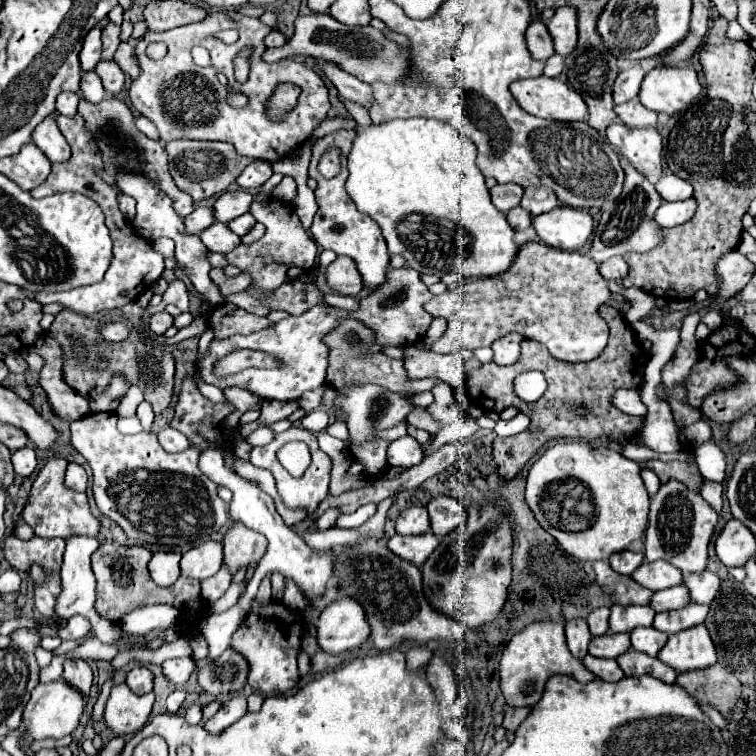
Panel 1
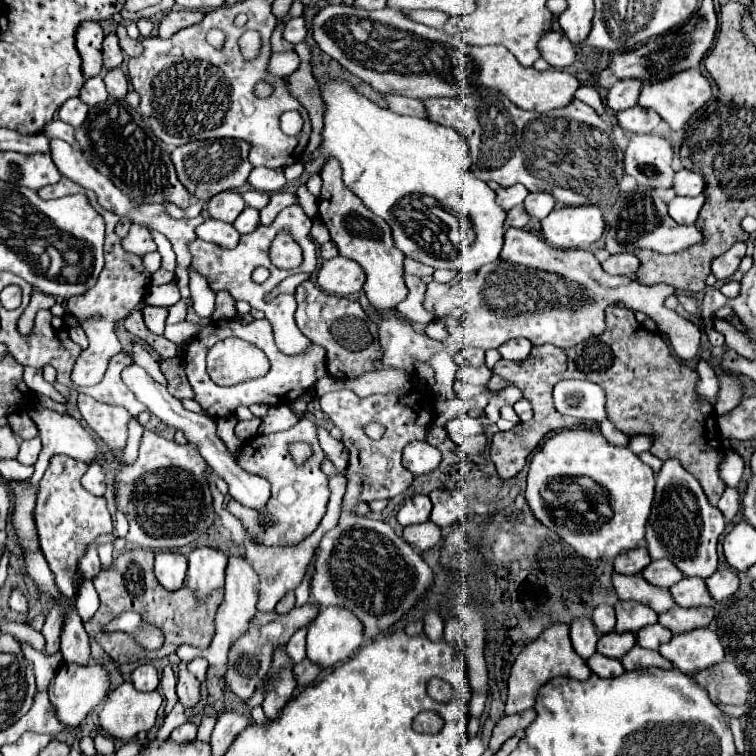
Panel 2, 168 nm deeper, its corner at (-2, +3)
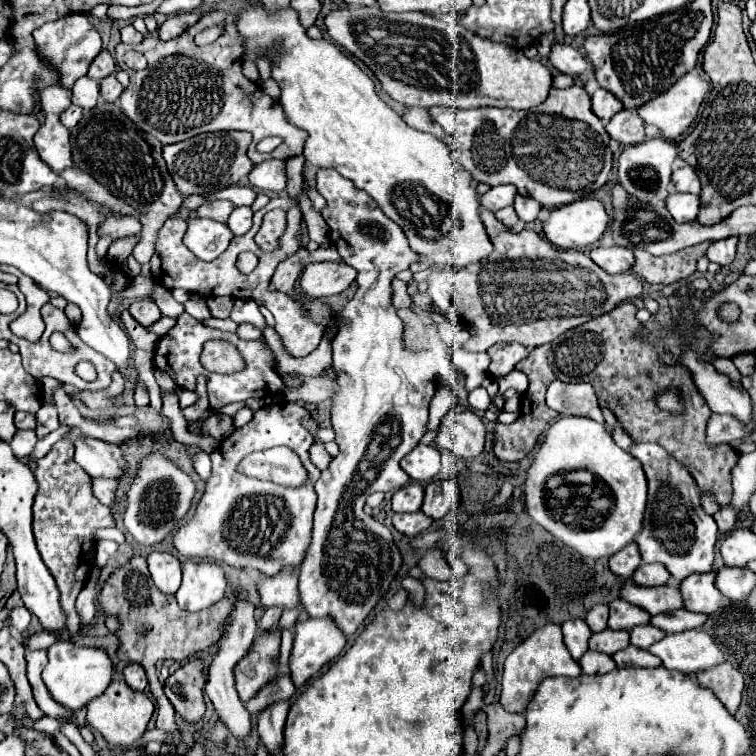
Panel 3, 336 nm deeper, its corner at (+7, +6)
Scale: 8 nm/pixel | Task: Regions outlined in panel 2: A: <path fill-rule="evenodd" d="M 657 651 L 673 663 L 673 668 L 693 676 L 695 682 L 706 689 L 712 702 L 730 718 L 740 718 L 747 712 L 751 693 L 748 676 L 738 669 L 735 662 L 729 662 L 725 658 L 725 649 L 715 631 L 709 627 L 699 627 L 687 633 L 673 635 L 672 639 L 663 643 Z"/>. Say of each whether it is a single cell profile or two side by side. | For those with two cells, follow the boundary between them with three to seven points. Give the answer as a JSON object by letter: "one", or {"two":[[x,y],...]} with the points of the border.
{"A":{"two":[[725,659],[699,670],[693,676]]}}

